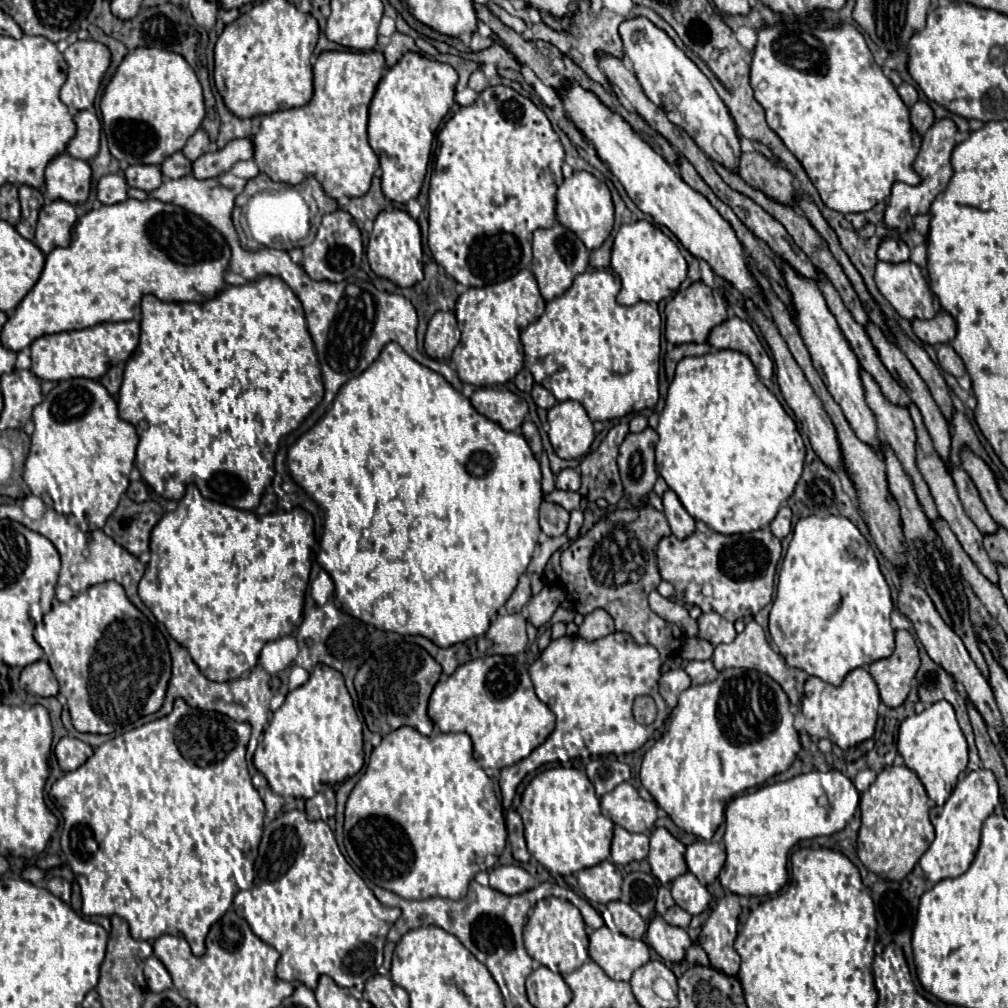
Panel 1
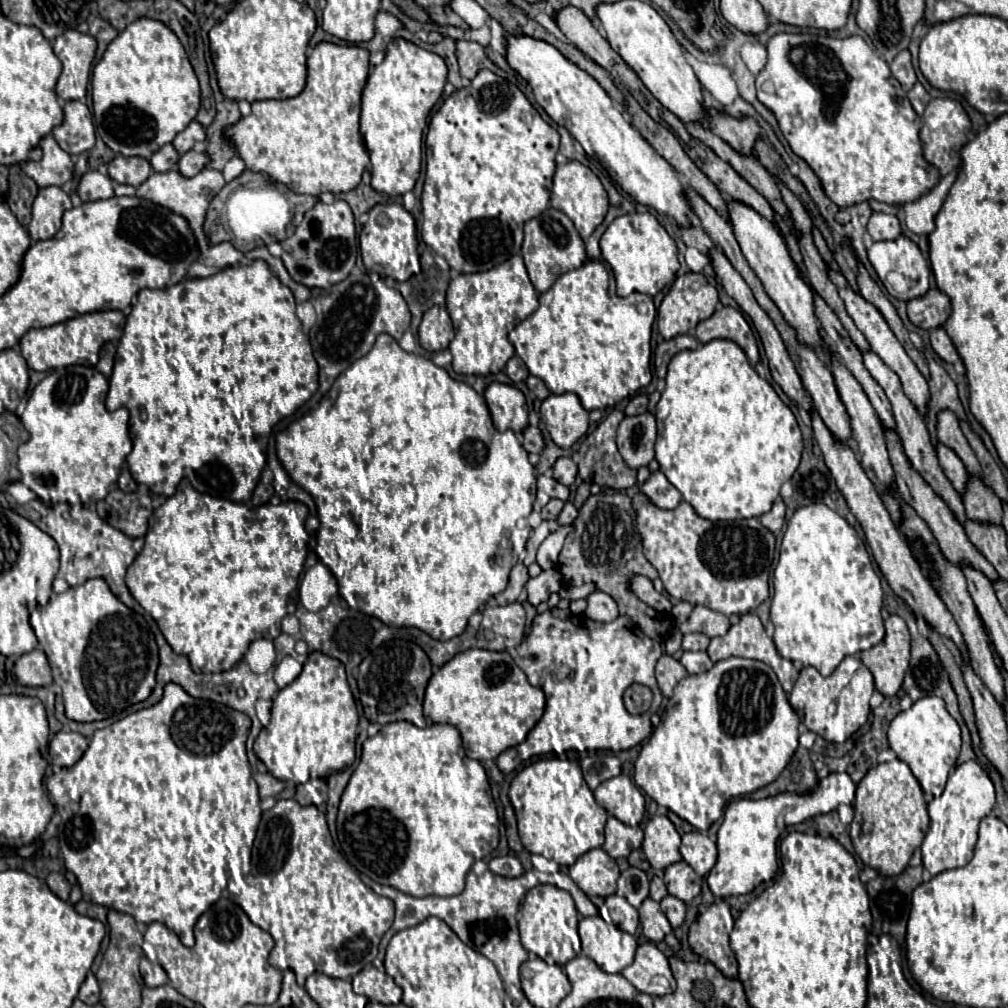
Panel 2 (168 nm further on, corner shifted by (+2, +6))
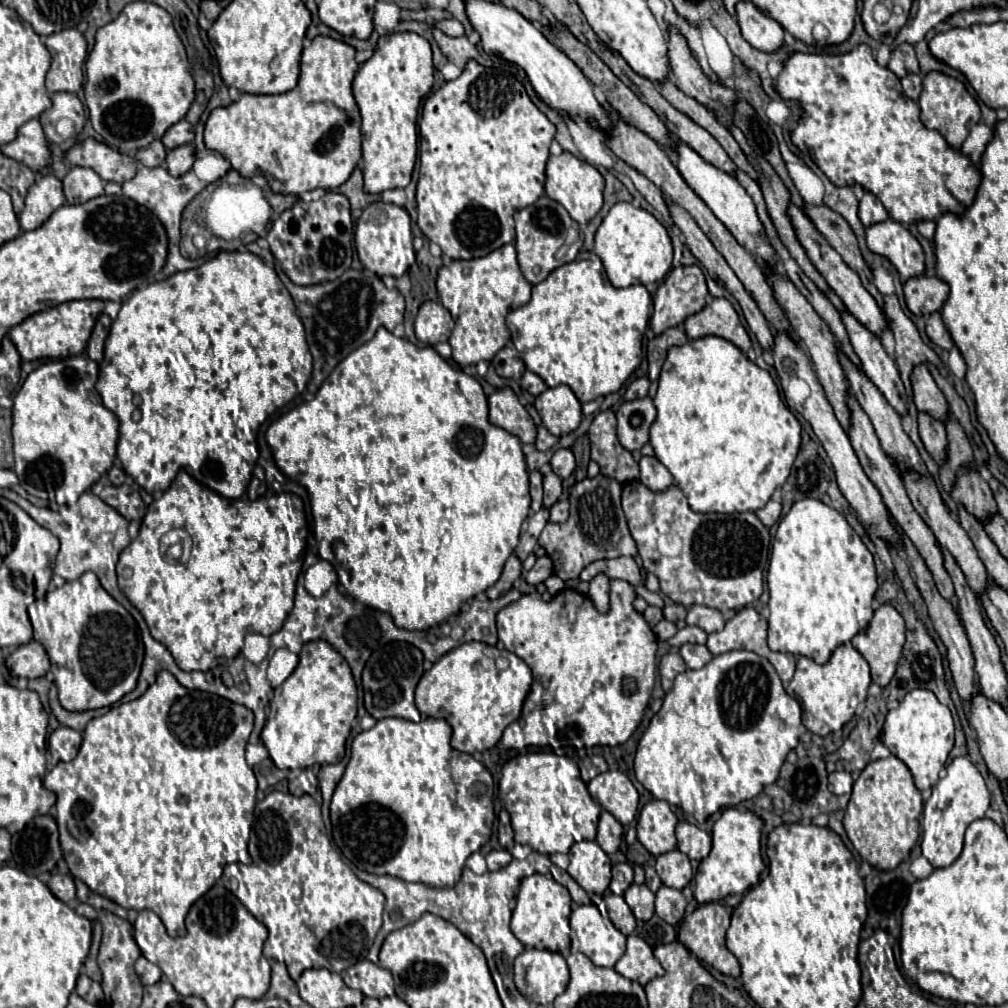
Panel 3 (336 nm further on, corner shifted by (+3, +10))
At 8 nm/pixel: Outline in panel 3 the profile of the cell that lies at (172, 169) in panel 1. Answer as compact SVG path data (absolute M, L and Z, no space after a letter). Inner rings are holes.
M161 140L149 144L145 150L137 150L137 160L143 166L163 166L167 158L167 148L163 146Z

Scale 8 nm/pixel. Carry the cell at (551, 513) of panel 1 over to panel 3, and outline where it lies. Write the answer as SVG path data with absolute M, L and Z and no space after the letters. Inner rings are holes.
M545 470L545 474L543 474L543 490L545 490L543 506L551 508L561 496L561 478L557 478L557 474L553 474L551 470Z

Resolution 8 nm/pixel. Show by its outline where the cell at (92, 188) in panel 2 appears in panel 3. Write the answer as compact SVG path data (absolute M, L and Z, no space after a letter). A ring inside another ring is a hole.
M83 166L71 168L63 180L63 192L69 204L81 204L101 196L105 192L103 186L105 182L101 180L101 176L95 170Z

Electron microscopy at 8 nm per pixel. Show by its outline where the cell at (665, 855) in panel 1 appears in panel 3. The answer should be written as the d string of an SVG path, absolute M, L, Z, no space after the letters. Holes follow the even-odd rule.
M651 800L641 810L637 820L637 840L653 854L661 856L677 850L675 838L677 816L671 812L665 800Z

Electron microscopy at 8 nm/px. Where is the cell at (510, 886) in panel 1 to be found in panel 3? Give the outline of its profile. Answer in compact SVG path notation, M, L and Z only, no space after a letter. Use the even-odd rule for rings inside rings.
M493 850L493 852L489 852L485 858L487 858L487 868L489 868L489 870L505 868L505 866L513 860L513 856L511 856L507 850Z

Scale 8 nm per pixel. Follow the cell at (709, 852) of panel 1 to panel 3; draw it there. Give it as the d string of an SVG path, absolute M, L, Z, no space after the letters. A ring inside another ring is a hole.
M689 822L677 824L677 840L679 840L677 844L679 852L687 854L695 862L701 862L711 852L711 836Z

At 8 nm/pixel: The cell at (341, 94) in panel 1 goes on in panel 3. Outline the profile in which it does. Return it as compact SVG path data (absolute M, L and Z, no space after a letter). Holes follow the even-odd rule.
M317 36L313 40L313 44L309 48L303 50L303 56L301 56L301 76L299 76L299 82L297 86L291 90L291 92L285 92L285 94L277 94L277 96L257 96L257 94L241 94L241 100L239 102L233 102L231 106L227 108L215 108L205 124L205 146L215 150L215 152L221 152L235 170L241 172L241 176L265 176L269 180L269 186L273 188L273 192L281 192L281 194L303 194L303 192L309 192L309 190L315 190L315 188L323 188L323 190L335 190L339 188L341 184L345 184L351 176L351 172L355 170L357 162L361 160L361 132L359 132L359 126L361 126L361 114L359 114L359 108L357 108L357 102L353 98L353 92L351 92L351 84L353 84L353 78L359 70L359 64L355 60L355 54L357 50L349 44L340 40L333 40L329 36Z

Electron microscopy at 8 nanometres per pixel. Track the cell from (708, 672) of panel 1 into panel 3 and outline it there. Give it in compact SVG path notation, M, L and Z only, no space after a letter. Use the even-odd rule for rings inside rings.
M683 644L679 648L679 654L683 656L687 668L703 668L713 658L707 646L699 646L699 644Z

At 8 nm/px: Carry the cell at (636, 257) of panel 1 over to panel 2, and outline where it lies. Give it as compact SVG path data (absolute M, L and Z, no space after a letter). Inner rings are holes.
M624 214L614 218L614 222L606 228L600 238L602 258L610 264L612 274L616 278L616 294L628 296L632 292L642 294L658 294L662 288L674 282L676 272L680 268L678 248L674 240L668 236L664 226L652 214Z

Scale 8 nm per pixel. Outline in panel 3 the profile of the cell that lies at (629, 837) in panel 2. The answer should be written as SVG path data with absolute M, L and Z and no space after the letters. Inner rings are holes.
M607 810L601 812L601 818L599 818L599 828L597 828L597 844L607 852L607 854L613 854L617 852L619 844L623 842L623 826L619 824L619 820L609 814Z

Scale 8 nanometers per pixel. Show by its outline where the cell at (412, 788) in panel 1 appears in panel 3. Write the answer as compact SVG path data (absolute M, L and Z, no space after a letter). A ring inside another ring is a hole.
M388 717L379 720L371 730L361 732L355 736L351 744L351 760L345 768L345 774L341 782L335 788L333 800L331 800L331 824L333 824L333 840L343 852L343 856L353 862L359 870L365 870L369 874L389 874L395 878L401 878L405 882L417 882L417 884L427 884L429 888L453 888L461 880L461 870L465 868L465 860L473 854L479 852L491 838L493 834L493 822L495 822L495 812L493 812L493 778L489 770L483 766L483 762L477 762L471 754L459 752L451 746L451 726L441 720L441 718L425 718L419 724L403 720L398 717Z

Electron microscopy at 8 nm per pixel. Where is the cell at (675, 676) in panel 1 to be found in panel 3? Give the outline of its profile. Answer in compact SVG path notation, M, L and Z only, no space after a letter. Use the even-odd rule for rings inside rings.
M669 652L665 656L661 656L659 660L659 674L661 674L661 684L663 690L669 692L673 688L673 680L677 674L681 674L685 670L685 662L677 652Z

